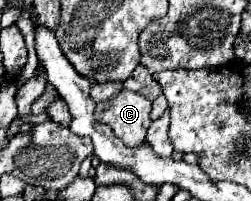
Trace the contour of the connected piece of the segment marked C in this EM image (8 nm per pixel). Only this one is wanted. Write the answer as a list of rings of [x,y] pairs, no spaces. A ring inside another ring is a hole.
[[[122,90],[114,98],[96,106],[96,120],[108,124],[116,138],[126,146],[140,146],[146,140],[146,130],[152,124],[152,102],[132,90]]]

